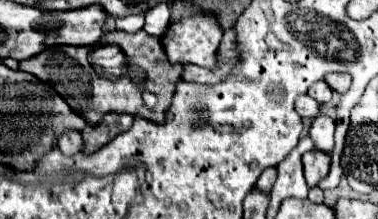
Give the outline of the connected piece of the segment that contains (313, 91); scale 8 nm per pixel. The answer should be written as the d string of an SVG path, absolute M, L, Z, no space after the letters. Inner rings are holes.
M317 81L317 83L313 83L311 85L311 89L309 89L309 95L315 99L315 101L319 101L319 103L329 103L331 101L331 87L325 83L325 81Z

